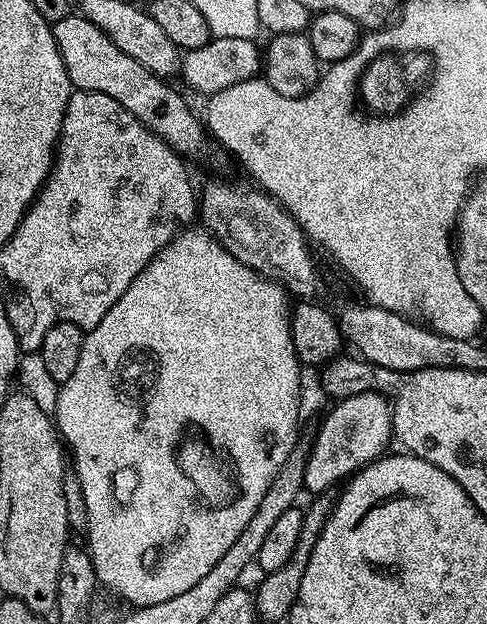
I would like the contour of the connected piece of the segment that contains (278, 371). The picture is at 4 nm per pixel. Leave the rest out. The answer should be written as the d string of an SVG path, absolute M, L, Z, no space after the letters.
M185 228L178 232L173 241L145 265L143 272L131 280L127 292L111 304L107 316L103 316L103 320L85 334L79 364L71 380L59 386L55 425L64 445L73 449L71 462L79 476L79 484L83 484L83 500L87 504L89 521L87 549L93 557L97 581L104 589L106 586L114 590L133 608L159 604L159 600L171 600L171 596L187 592L187 588L199 584L199 580L203 580L203 576L219 564L219 556L223 556L223 552L239 540L239 532L243 532L247 520L251 520L255 508L259 508L259 503L263 501L271 480L275 480L275 472L279 472L283 460L291 456L299 441L297 421L301 418L303 367L291 338L290 295L280 282L240 263L208 230L193 229Z

